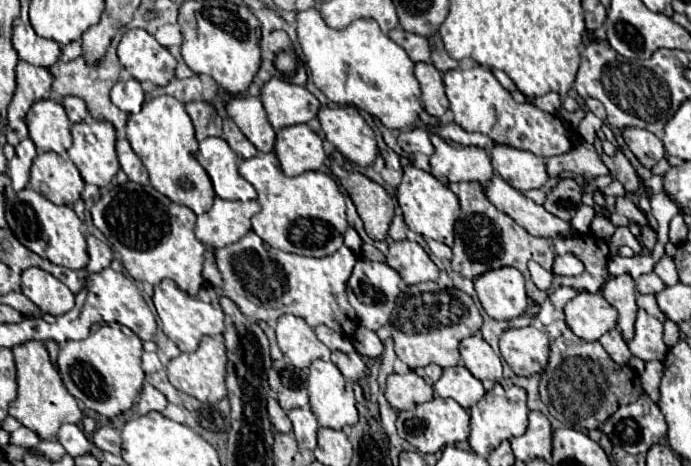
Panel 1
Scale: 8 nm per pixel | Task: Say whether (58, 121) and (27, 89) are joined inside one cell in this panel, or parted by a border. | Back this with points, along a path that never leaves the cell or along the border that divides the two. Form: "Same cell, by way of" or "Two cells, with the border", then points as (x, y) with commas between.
Two cells, with the border (29, 137), (29, 132), (25, 121), (26, 114), (30, 111), (30, 108), (37, 101), (49, 100), (53, 97)

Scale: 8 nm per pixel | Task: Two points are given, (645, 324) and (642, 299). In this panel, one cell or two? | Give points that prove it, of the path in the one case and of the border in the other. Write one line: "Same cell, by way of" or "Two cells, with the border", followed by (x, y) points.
Two cells, with the border (639, 308), (647, 310), (652, 316), (655, 316), (656, 318), (658, 318), (658, 320), (661, 320), (663, 323)

